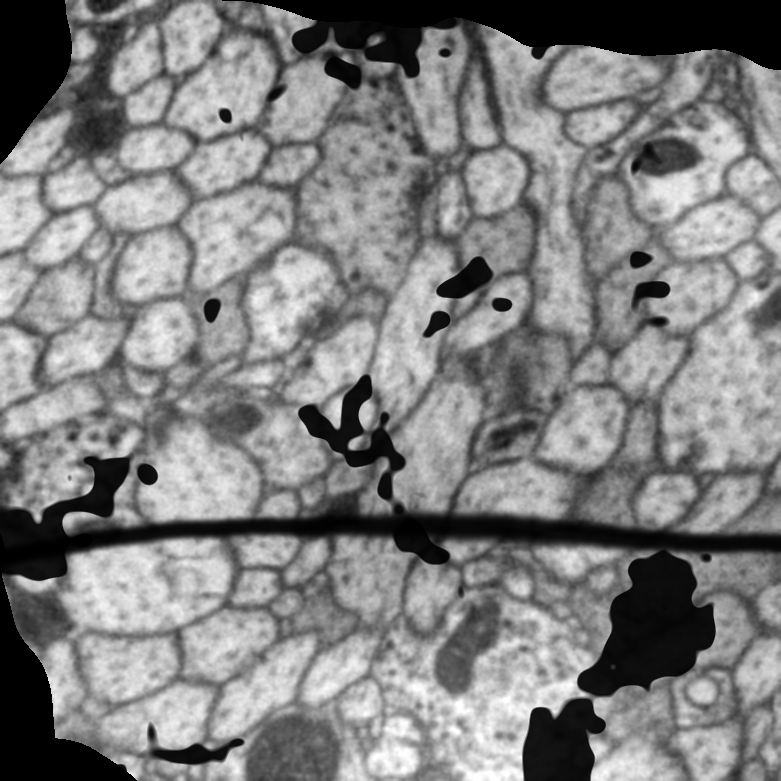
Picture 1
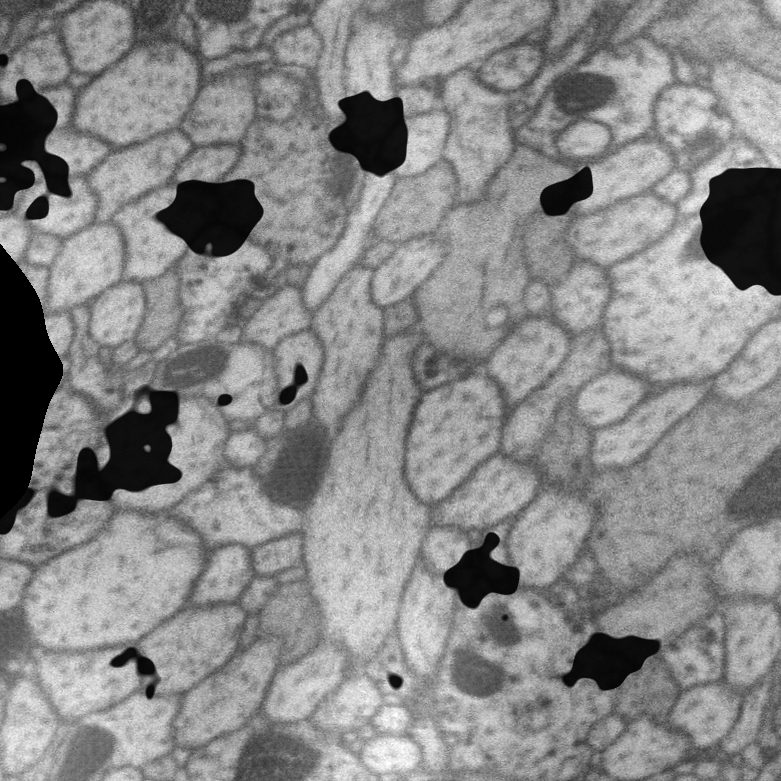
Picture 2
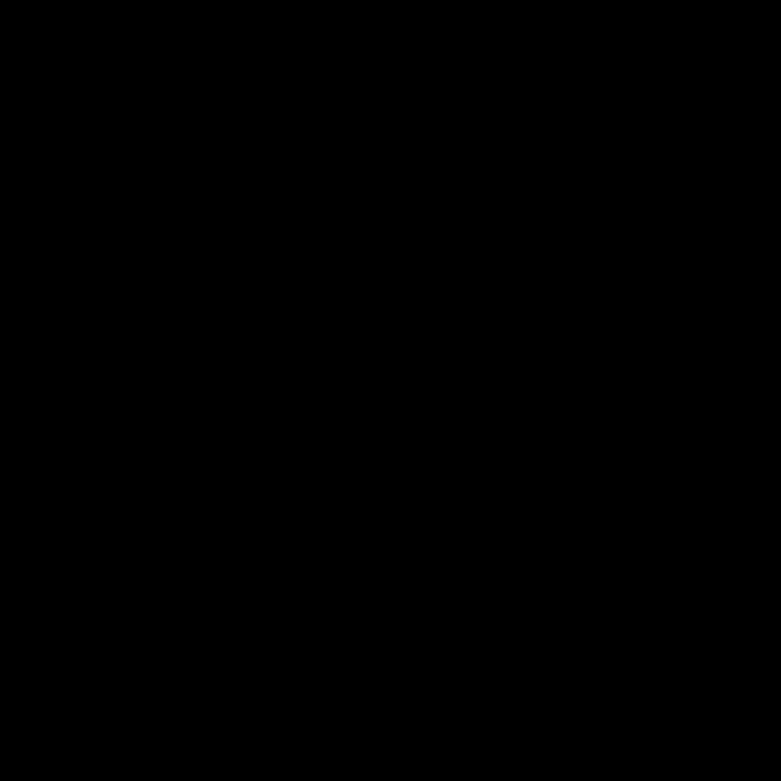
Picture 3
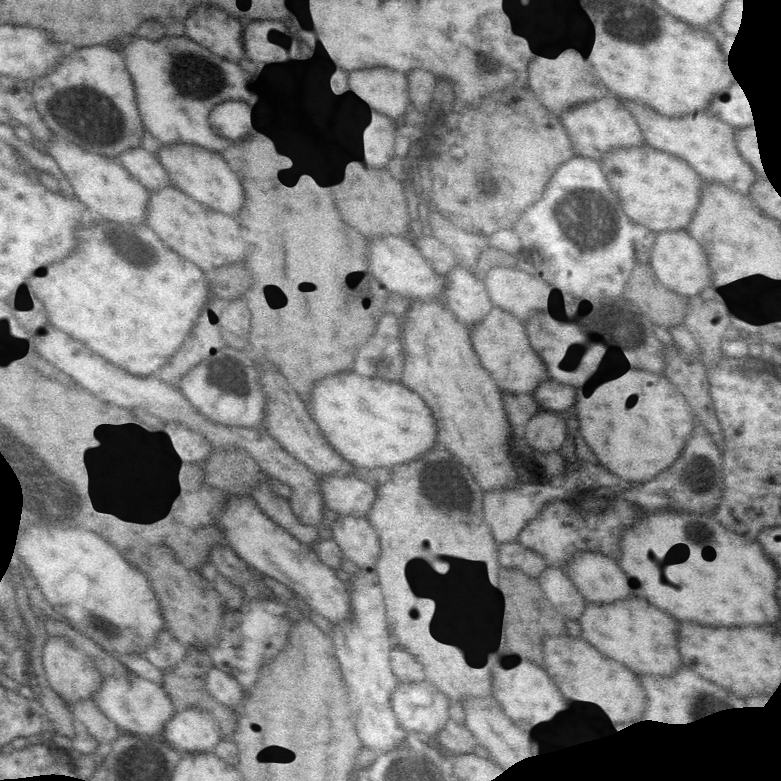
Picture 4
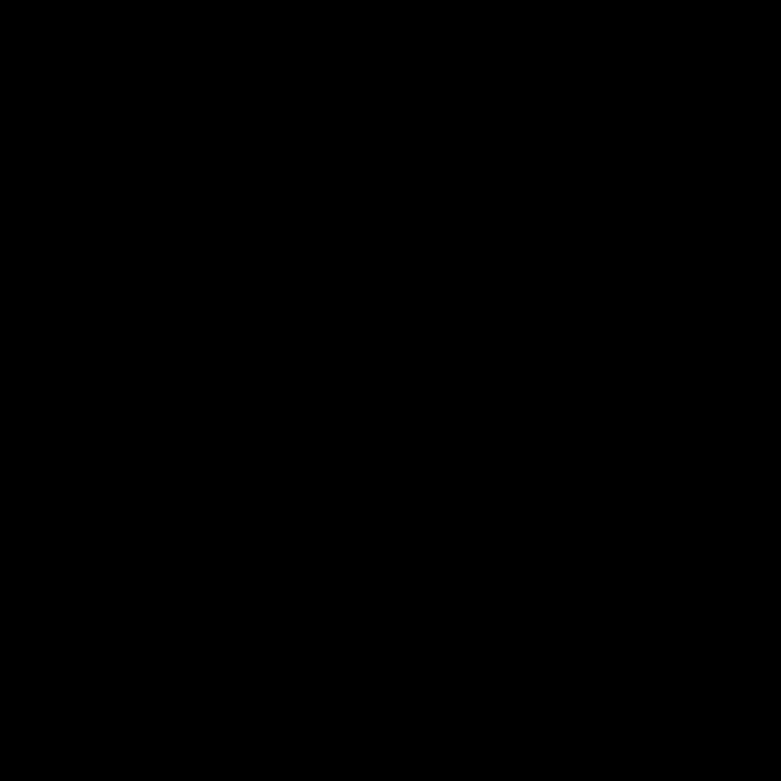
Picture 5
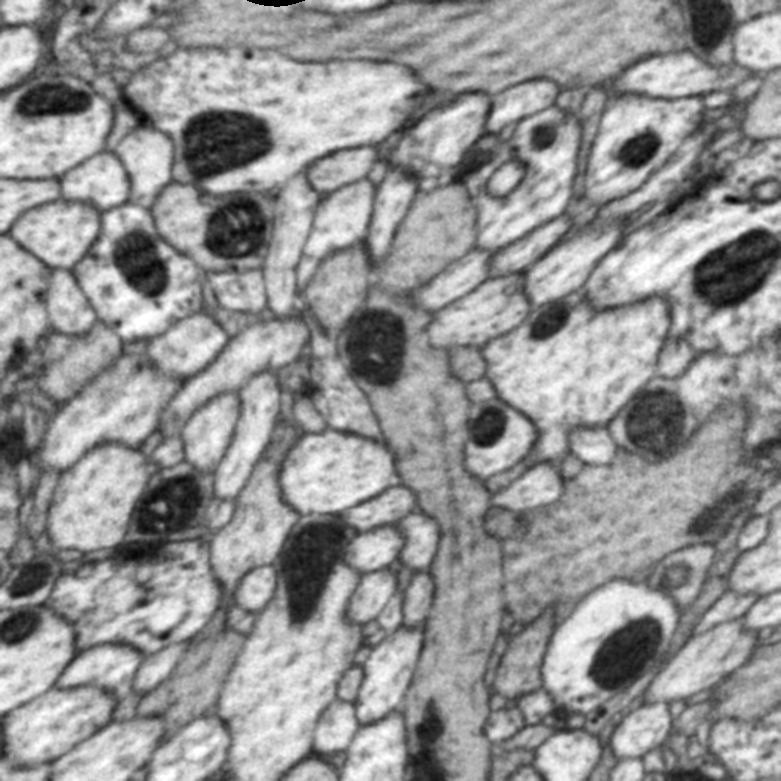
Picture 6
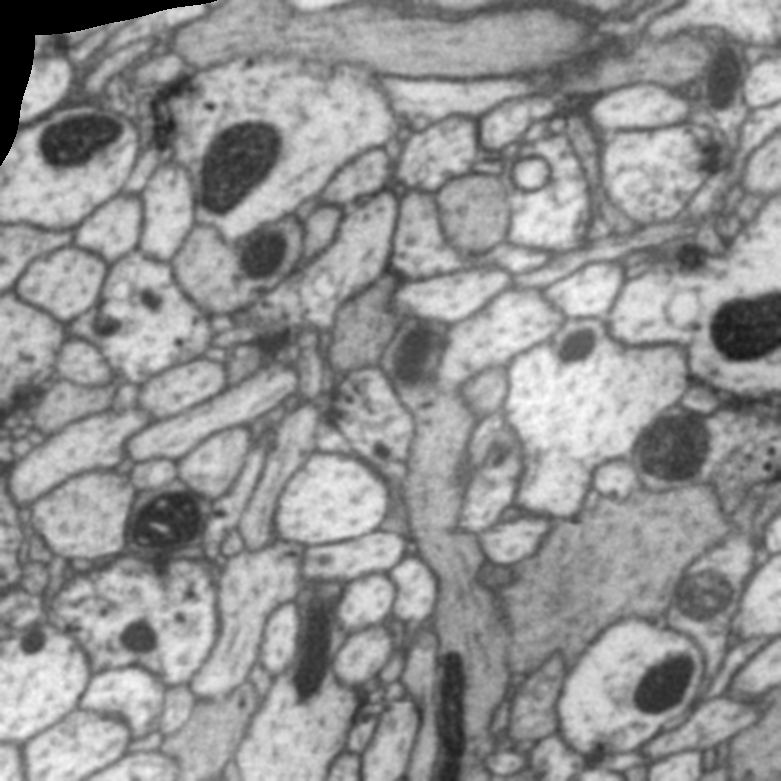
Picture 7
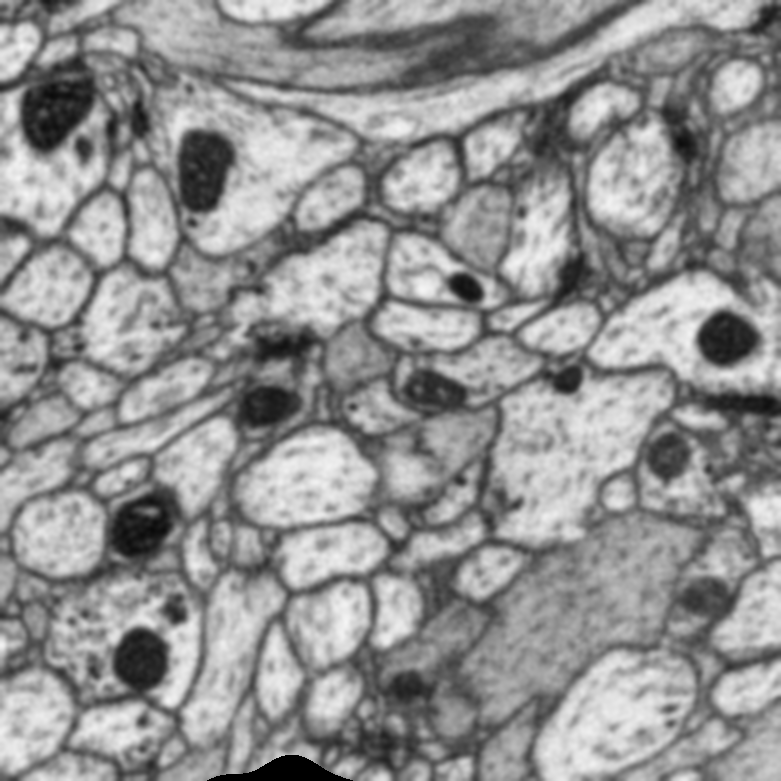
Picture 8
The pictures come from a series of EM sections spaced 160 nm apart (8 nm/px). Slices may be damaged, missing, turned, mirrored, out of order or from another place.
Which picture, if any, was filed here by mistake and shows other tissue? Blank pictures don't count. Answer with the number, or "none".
none

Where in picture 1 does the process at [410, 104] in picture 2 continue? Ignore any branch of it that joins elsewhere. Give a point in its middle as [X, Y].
[480, 131]

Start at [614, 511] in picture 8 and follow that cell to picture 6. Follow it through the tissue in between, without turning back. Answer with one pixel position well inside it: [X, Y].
[592, 446]

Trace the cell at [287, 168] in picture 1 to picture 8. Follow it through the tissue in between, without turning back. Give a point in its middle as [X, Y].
[100, 232]

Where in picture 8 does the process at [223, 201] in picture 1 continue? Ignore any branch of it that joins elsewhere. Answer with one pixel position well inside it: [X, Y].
[53, 287]

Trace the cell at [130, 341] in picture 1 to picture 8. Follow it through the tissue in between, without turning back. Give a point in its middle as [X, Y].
[91, 390]

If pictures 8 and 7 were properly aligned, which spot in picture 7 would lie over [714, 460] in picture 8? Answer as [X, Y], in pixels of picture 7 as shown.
[720, 453]

